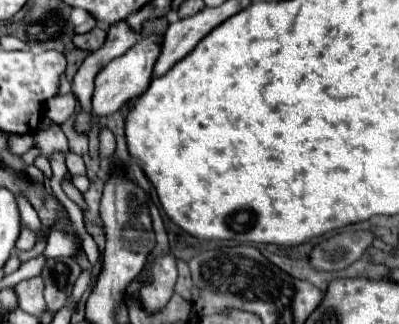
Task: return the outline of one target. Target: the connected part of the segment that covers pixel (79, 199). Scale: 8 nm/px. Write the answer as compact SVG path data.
M63 181L63 185L61 185L61 187L63 187L63 191L67 193L67 197L69 197L69 199L73 199L73 201L75 201L79 207L85 207L83 195L79 193L79 189L77 189L73 183L67 183L67 181Z

